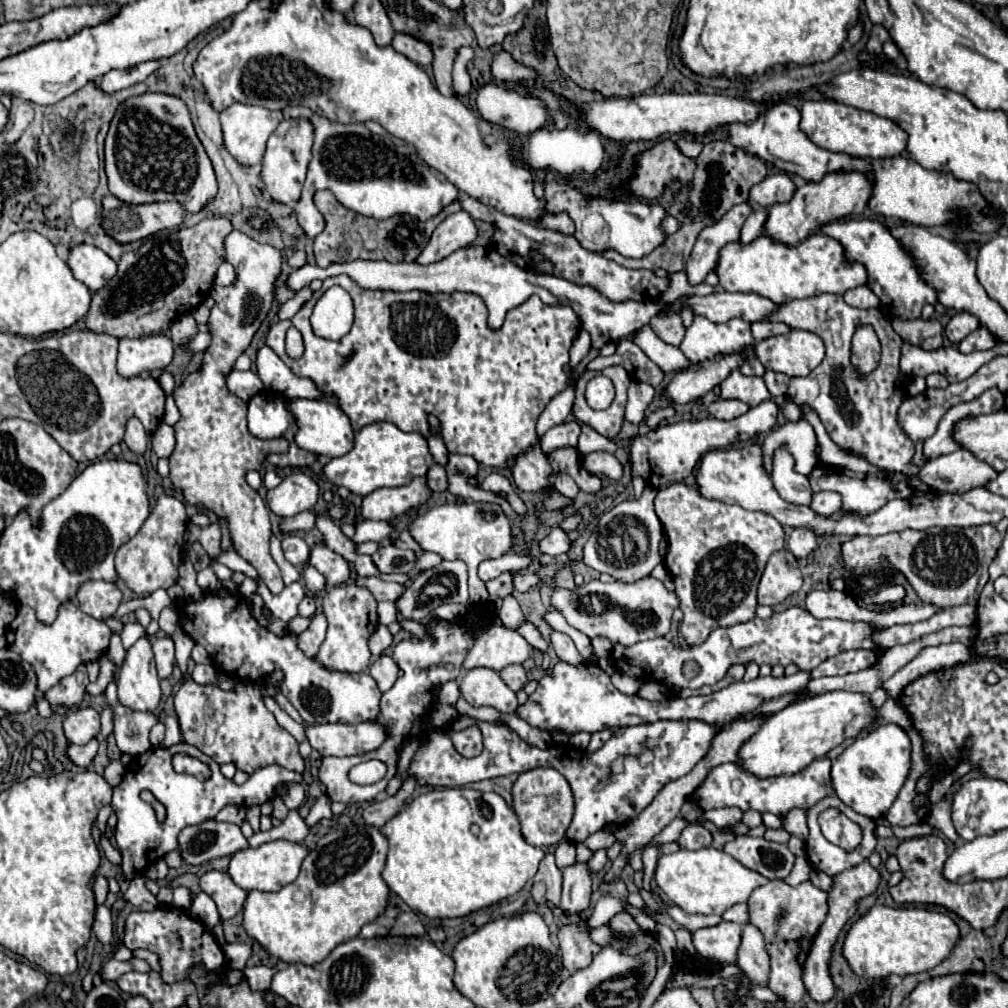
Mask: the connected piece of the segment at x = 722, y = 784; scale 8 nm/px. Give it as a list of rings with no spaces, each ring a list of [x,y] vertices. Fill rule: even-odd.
[[[818,758],[810,766],[806,766],[800,774],[794,776],[780,776],[780,778],[766,778],[760,780],[752,774],[748,774],[740,764],[736,762],[726,762],[716,768],[712,768],[704,780],[694,792],[694,800],[702,810],[710,808],[726,808],[726,806],[736,806],[742,812],[746,810],[758,810],[758,812],[772,812],[784,818],[788,810],[792,808],[810,808],[818,800],[830,796],[832,790],[832,780],[830,780],[830,758]]]

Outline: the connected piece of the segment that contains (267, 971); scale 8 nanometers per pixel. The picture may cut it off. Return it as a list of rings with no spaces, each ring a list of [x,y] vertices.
[[[279,961],[276,966],[252,966],[252,968],[244,968],[244,974],[246,974],[246,982],[250,986],[252,992],[258,992],[258,990],[266,990],[272,982],[272,976],[288,967],[288,963]]]

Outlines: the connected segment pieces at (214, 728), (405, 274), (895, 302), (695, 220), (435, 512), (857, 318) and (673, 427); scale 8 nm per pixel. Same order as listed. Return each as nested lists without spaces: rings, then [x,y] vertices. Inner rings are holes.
[[[186,678],[176,696],[176,714],[184,742],[196,746],[206,756],[222,764],[236,764],[248,776],[256,770],[278,764],[292,772],[304,774],[306,760],[300,756],[298,742],[282,726],[274,714],[264,706],[260,686],[248,680],[234,680],[234,688],[222,690],[218,684],[198,684]]]
[[[468,246],[468,248],[456,250],[448,258],[434,262],[434,264],[428,264],[428,266],[420,266],[416,262],[392,264],[386,260],[378,260],[378,262],[354,260],[354,262],[346,262],[346,264],[332,264],[328,268],[306,264],[306,266],[298,268],[294,274],[290,274],[288,286],[292,290],[300,290],[300,288],[308,286],[312,280],[326,280],[326,278],[338,276],[338,274],[348,274],[358,286],[370,288],[370,290],[396,290],[396,292],[424,290],[430,294],[436,294],[436,292],[448,292],[448,294],[450,292],[472,292],[472,294],[478,294],[488,308],[488,326],[492,330],[502,328],[508,310],[524,304],[530,296],[538,294],[540,300],[548,306],[570,306],[578,314],[582,328],[592,336],[592,348],[598,348],[598,350],[604,344],[608,344],[610,340],[618,342],[622,338],[636,334],[640,328],[650,324],[650,320],[654,316],[658,316],[660,312],[664,312],[668,308],[668,304],[658,302],[658,300],[612,302],[592,286],[578,286],[578,284],[568,282],[566,278],[560,278],[554,274],[536,274],[536,272],[518,268],[508,258],[500,256],[494,248],[482,248],[482,246]]]
[[[850,220],[850,222],[830,222],[826,226],[820,228],[820,232],[836,238],[842,242],[846,254],[848,254],[848,260],[854,260],[854,262],[862,262],[868,270],[868,286],[870,290],[882,300],[882,308],[888,312],[886,316],[890,318],[892,314],[900,316],[900,318],[920,318],[920,310],[924,308],[924,304],[936,304],[938,302],[938,292],[922,278],[920,274],[920,268],[916,266],[914,258],[910,256],[910,252],[902,246],[902,242],[892,236],[892,232],[888,230],[886,224],[878,222],[878,220]]]
[[[712,140],[708,144],[704,144],[704,150],[700,152],[700,156],[696,158],[696,170],[694,170],[694,178],[688,186],[688,202],[690,202],[690,216],[682,222],[682,228],[674,234],[670,234],[664,242],[664,246],[660,246],[660,250],[654,250],[652,254],[640,258],[640,260],[632,260],[632,258],[624,258],[620,254],[616,254],[614,250],[606,250],[602,252],[606,258],[626,266],[626,268],[636,268],[636,270],[656,270],[656,268],[664,268],[668,274],[672,272],[684,272],[686,270],[686,260],[690,258],[690,252],[700,236],[700,232],[706,226],[712,226],[716,220],[720,220],[732,206],[736,204],[744,204],[748,202],[748,194],[750,188],[758,182],[762,182],[768,176],[766,164],[764,160],[760,160],[758,156],[730,144],[728,140]]]
[[[452,502],[452,504],[436,506],[412,520],[410,534],[426,552],[436,552],[444,560],[464,560],[468,566],[470,600],[476,604],[488,604],[488,590],[486,584],[478,578],[478,564],[488,558],[500,558],[512,548],[510,522],[496,504]]]
[[[820,294],[816,298],[804,298],[804,300],[792,300],[786,304],[780,304],[772,314],[764,318],[766,322],[784,322],[790,328],[800,328],[818,334],[824,344],[826,344],[826,358],[822,364],[810,372],[804,378],[792,378],[790,388],[788,388],[788,398],[796,402],[800,408],[810,406],[822,420],[828,436],[844,450],[850,454],[856,454],[870,462],[872,466],[884,470],[884,472],[898,472],[904,476],[914,476],[920,472],[920,466],[912,464],[914,458],[914,442],[908,438],[908,434],[902,430],[898,422],[898,408],[906,400],[908,394],[908,380],[900,370],[900,348],[902,348],[902,338],[892,330],[890,320],[880,312],[880,310],[860,310],[852,308],[844,302],[842,296],[836,294]],[[858,326],[872,326],[874,332],[878,334],[878,340],[882,344],[882,356],[878,366],[870,374],[858,374],[856,368],[852,368],[850,356],[852,356],[852,336]]]
[[[768,400],[768,402],[762,402],[760,406],[750,408],[740,418],[734,418],[728,422],[710,416],[706,420],[696,420],[696,422],[676,422],[676,424],[658,426],[658,428],[650,430],[648,434],[634,438],[632,450],[630,450],[632,476],[644,476],[648,480],[646,468],[650,466],[650,470],[652,470],[650,484],[654,488],[682,482],[684,478],[688,478],[694,472],[694,468],[698,466],[700,458],[706,452],[716,450],[716,448],[728,448],[736,442],[748,442],[758,434],[768,434],[776,424],[778,414],[780,414],[780,408],[776,406],[776,402]]]

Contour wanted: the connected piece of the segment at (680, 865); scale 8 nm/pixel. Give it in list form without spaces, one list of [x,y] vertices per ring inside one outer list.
[[[712,846],[694,852],[678,850],[674,854],[660,856],[656,866],[658,888],[674,904],[678,904],[684,912],[690,914],[724,914],[724,910],[728,910],[730,906],[746,902],[752,890],[764,882],[768,882],[764,876],[742,866],[736,858]]]

